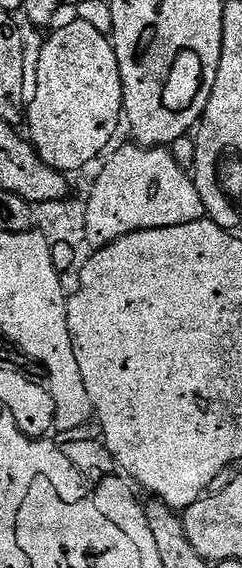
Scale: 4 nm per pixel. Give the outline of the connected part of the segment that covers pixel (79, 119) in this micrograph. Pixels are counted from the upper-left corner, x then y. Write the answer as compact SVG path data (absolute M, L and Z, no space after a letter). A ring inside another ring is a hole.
M77 19L60 26L38 53L38 74L35 77L33 74L32 96L25 110L25 124L30 124L28 140L39 159L67 175L73 174L73 169L85 170L90 165L87 158L91 153L102 145L106 137L113 137L116 133L114 120L121 105L122 80L113 40L107 34L96 31L96 27Z

